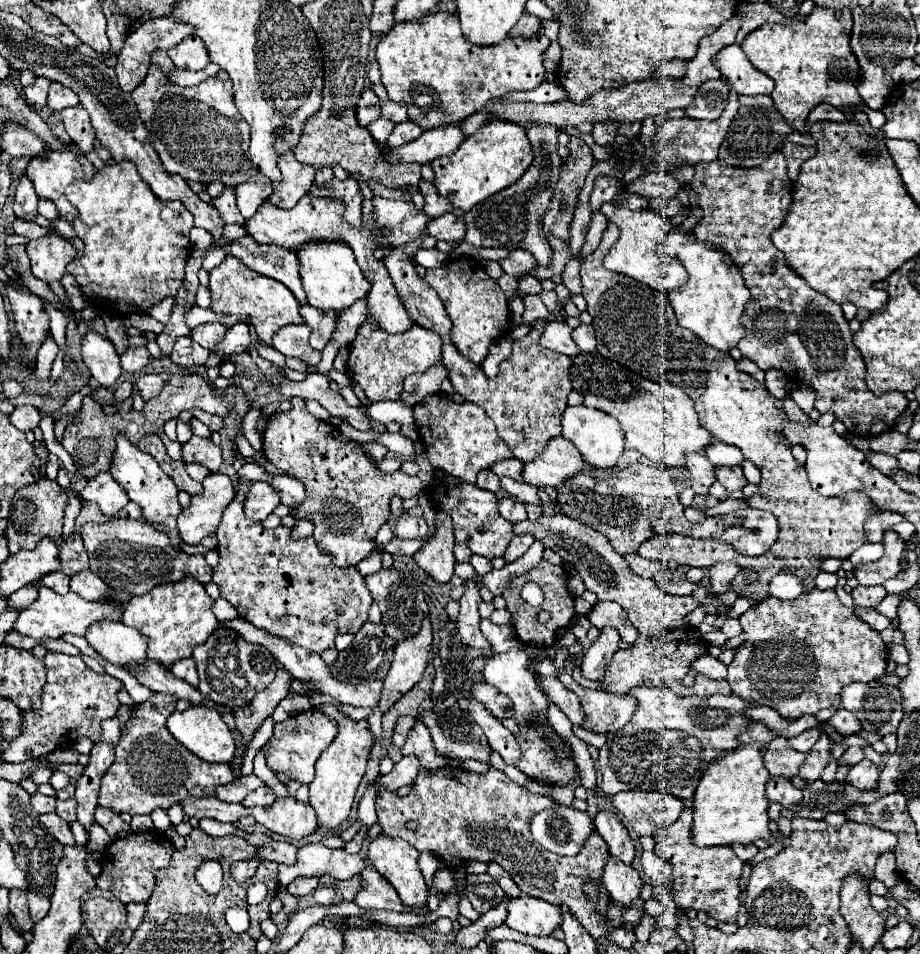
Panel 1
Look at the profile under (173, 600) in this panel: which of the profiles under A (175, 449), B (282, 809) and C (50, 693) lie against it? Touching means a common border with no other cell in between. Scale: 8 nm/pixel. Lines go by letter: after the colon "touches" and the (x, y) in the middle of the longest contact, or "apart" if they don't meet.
A: apart
B: apart
C: apart

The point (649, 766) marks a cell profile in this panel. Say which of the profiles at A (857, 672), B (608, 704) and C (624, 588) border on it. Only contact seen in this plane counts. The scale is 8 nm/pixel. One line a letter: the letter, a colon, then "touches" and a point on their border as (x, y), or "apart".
A: touches (743, 698)
B: touches (633, 712)
C: touches (680, 695)

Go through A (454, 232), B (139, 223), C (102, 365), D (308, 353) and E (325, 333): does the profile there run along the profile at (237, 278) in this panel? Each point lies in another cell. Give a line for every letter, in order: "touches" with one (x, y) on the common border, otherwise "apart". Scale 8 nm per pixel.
A: apart
B: apart
C: apart
D: touches (281, 328)
E: touches (300, 315)

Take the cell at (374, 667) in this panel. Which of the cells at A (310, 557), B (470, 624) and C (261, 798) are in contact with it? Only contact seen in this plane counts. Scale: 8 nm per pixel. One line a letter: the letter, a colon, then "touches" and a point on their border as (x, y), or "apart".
A: touches (361, 627)
B: apart
C: apart

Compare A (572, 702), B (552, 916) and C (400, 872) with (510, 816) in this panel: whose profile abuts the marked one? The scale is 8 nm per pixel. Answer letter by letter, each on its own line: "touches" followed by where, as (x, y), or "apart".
A: apart
B: touches (540, 898)
C: touches (402, 839)

